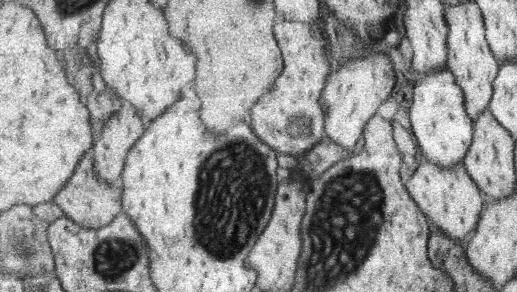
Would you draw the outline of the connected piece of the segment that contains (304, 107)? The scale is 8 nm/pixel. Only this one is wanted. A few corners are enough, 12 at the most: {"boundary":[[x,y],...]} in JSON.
{"boundary":[[275,25],[285,67],[252,108],[277,153],[302,157],[325,132],[328,39]]}

